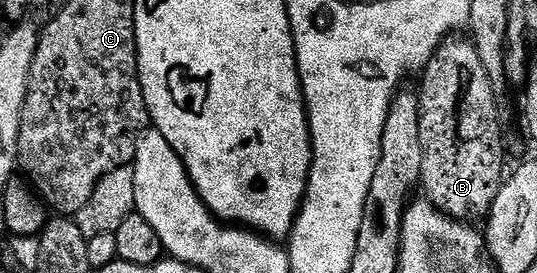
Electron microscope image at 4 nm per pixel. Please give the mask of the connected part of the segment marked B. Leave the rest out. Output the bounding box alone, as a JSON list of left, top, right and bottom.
[419,36,507,222]

